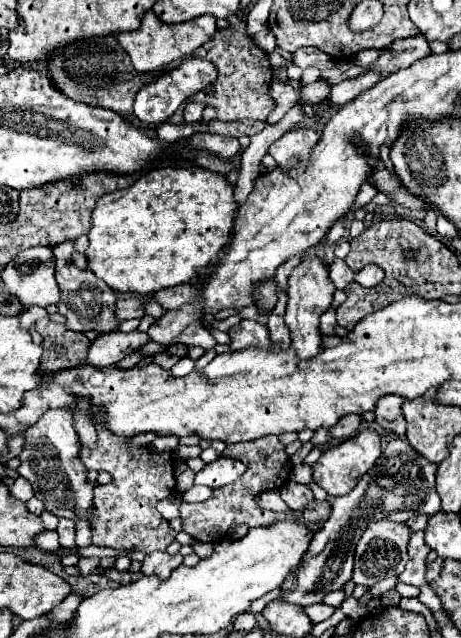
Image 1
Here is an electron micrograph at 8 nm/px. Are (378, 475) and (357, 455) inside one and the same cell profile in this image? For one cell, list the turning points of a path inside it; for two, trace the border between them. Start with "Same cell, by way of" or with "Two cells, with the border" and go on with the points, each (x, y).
Two cells, with the border (331, 499), (347, 495), (354, 487), (358, 486), (360, 479), (374, 467), (376, 461), (380, 458), (383, 446)

